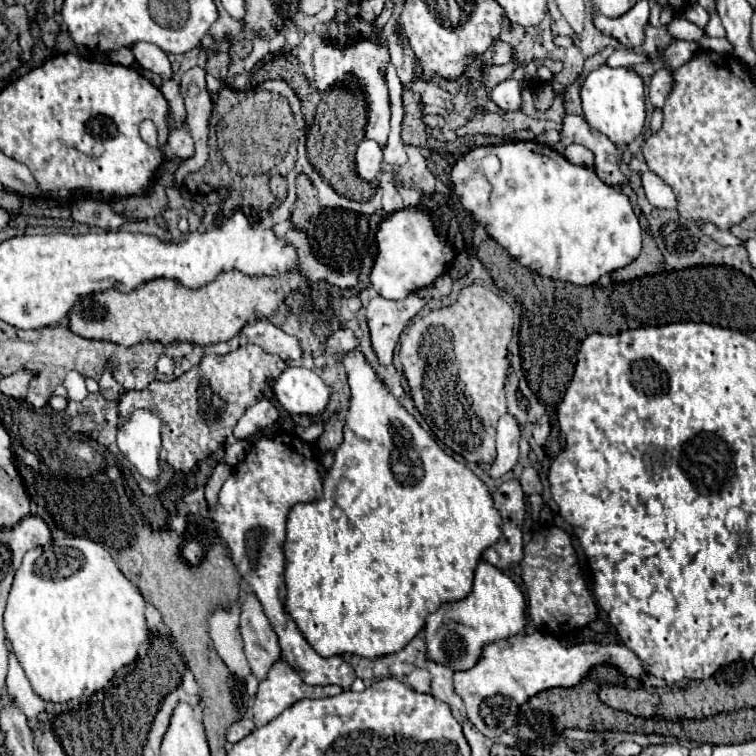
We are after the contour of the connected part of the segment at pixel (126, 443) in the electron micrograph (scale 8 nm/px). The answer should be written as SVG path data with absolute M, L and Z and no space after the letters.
M135 409L129 417L125 417L117 427L117 445L121 453L135 465L135 469L147 477L157 479L159 475L159 447L161 447L161 435L159 435L159 417L151 409Z

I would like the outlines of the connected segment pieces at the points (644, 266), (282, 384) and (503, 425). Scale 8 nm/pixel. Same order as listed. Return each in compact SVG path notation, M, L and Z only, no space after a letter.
M641 215L641 229L643 229L643 251L637 257L637 261L633 261L625 269L617 269L617 273L613 273L613 279L615 281L629 281L629 279L635 279L635 277L659 273L663 269L665 257L659 251L655 239L651 235L649 223L647 223L647 219L643 215Z
M287 367L273 383L273 393L277 401L289 413L319 415L325 411L329 401L327 385L305 367Z
M509 413L505 417L501 417L499 425L497 425L497 439L499 439L499 449L497 449L497 459L491 463L487 475L493 479L501 479L505 477L509 471L513 471L517 457L519 457L519 425L515 421L515 417L511 417Z

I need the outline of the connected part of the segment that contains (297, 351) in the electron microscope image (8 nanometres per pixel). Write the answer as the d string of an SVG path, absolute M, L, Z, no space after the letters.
M269 321L249 323L241 329L241 333L237 337L241 337L241 343L255 343L265 353L279 355L285 363L299 361L303 357L299 339L293 335L287 335L285 331L281 331L279 327L275 327Z

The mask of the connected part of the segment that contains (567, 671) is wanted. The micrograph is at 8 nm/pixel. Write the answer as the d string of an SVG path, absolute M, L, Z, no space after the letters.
M537 631L533 635L521 633L485 645L475 667L453 673L453 687L465 703L469 721L485 737L497 737L515 725L517 707L529 697L553 687L573 687L587 675L591 667L599 663L613 665L629 677L645 679L647 675L637 655L625 645L581 643L567 647L551 635Z

